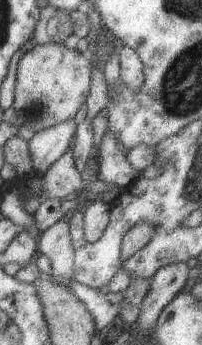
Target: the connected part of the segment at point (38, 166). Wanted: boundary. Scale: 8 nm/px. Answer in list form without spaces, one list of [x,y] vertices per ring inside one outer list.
[[[72,120],[34,132],[27,141],[32,167],[40,178],[56,159],[70,147],[76,126]]]

